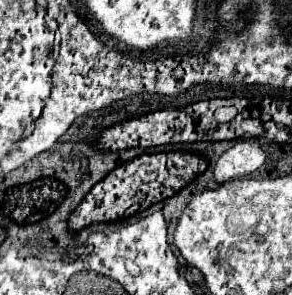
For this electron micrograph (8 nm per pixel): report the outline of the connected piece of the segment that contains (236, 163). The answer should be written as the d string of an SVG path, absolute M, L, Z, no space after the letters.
M256 139L238 141L218 159L214 177L218 183L226 183L236 177L246 177L254 173L258 167L262 167L264 161L266 161L266 151Z

